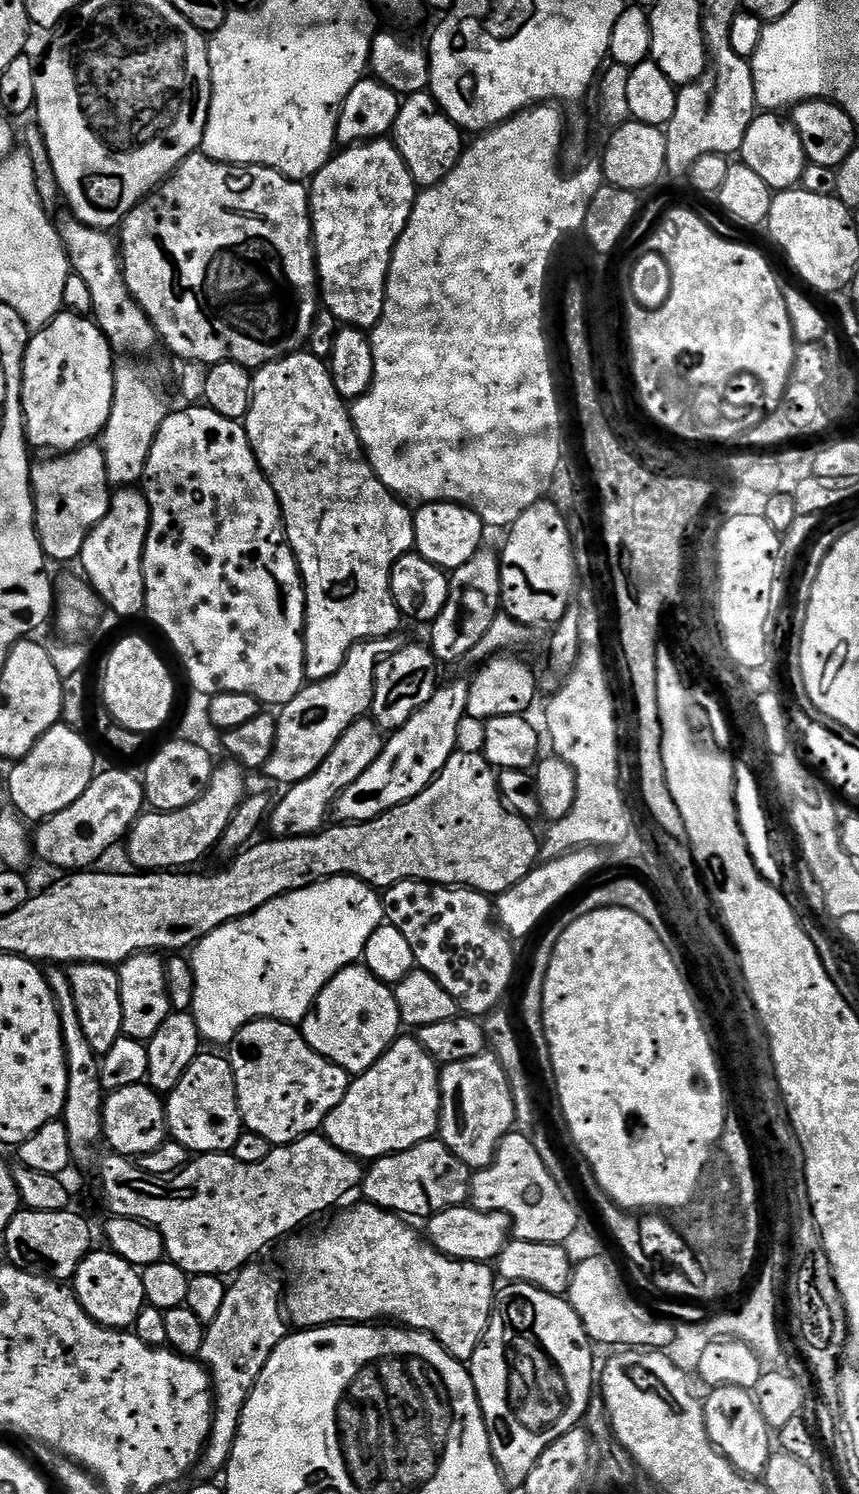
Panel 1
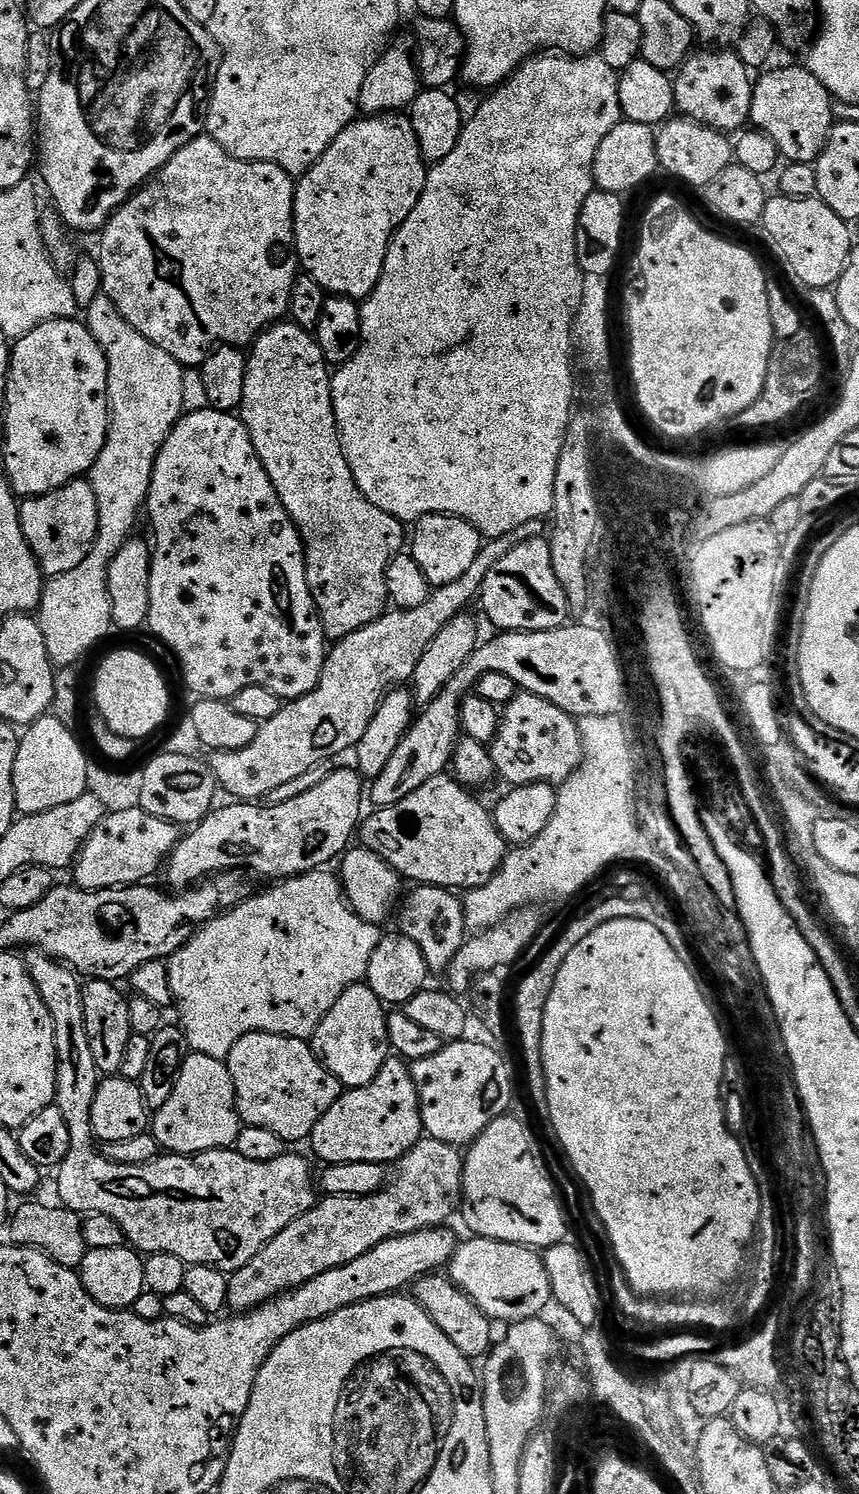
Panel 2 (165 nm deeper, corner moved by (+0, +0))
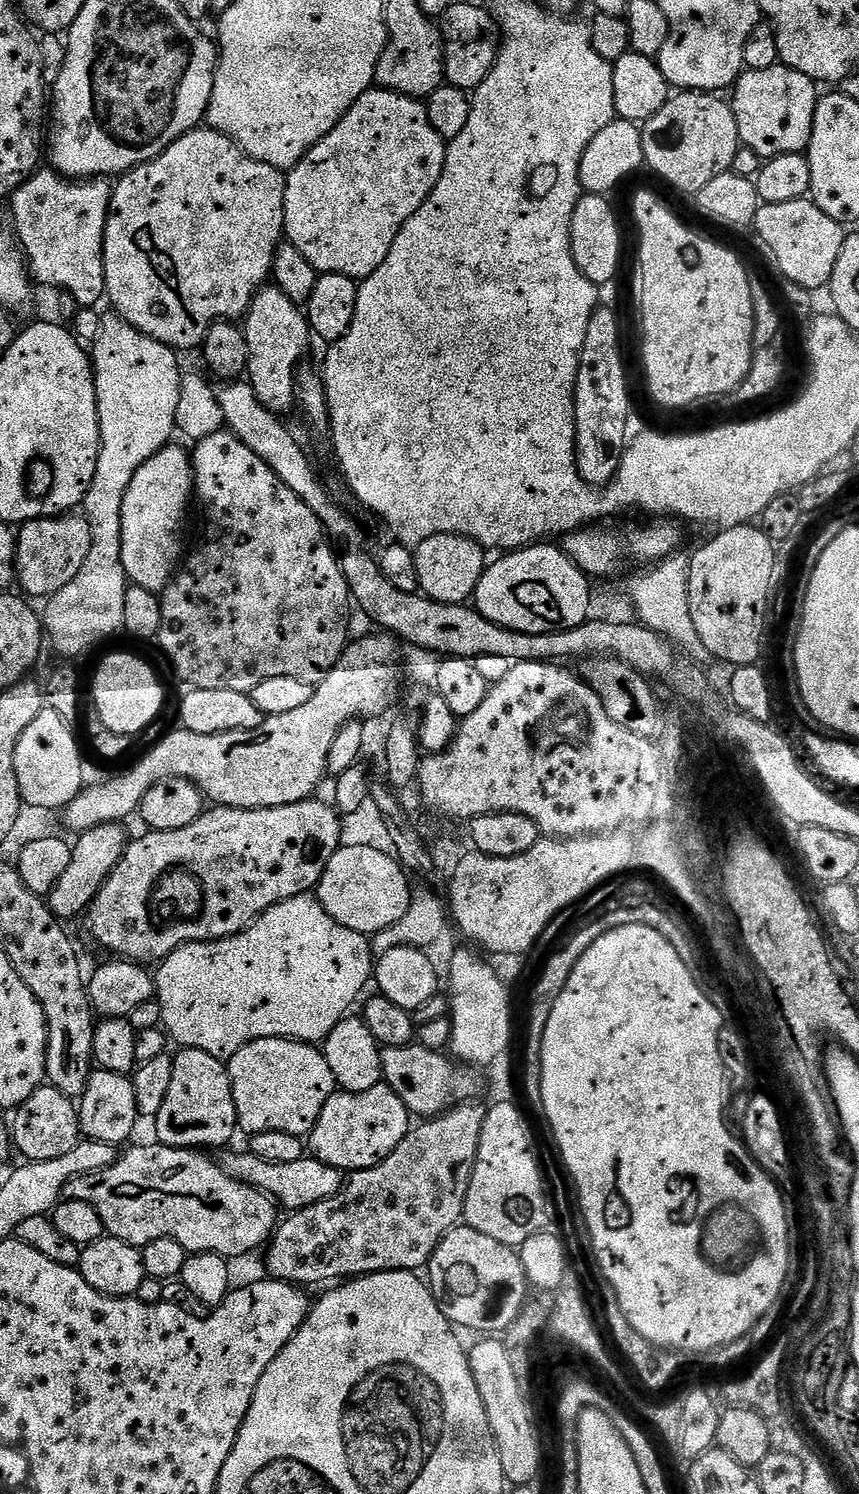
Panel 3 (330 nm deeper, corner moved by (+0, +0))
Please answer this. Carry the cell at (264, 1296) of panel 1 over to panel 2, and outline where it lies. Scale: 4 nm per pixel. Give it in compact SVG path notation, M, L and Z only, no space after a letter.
M422 1138L406 1155L395 1161L396 1177L391 1177L380 1191L369 1196L324 1196L306 1214L294 1218L282 1234L274 1237L269 1244L262 1246L246 1266L228 1277L228 1308L247 1310L257 1308L275 1296L310 1282L310 1278L318 1278L318 1274L326 1274L326 1270L334 1270L334 1266L346 1266L346 1262L354 1262L354 1258L362 1258L366 1250L374 1250L378 1242L386 1238L394 1238L402 1234L412 1234L418 1230L438 1228L449 1223L452 1215L457 1215L464 1194L464 1157L465 1153L455 1144L447 1144L441 1140Z

